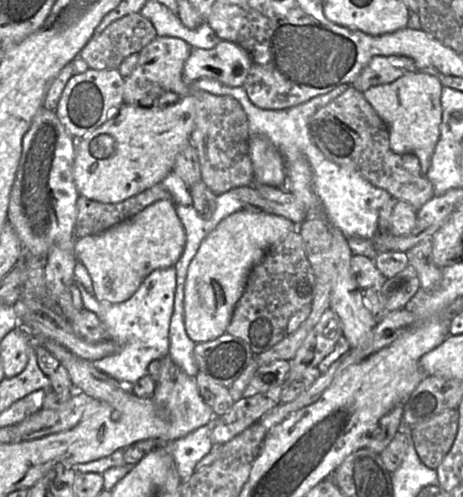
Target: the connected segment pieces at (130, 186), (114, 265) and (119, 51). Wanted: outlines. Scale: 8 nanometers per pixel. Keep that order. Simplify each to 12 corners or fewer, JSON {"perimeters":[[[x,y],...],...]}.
{"perimeters":[[[191,94],[121,105],[75,139],[79,195],[161,183],[190,142]],[[159,200],[74,252],[94,297],[121,303],[175,266],[185,230]],[[141,13],[93,35],[79,56],[95,70],[118,69],[157,37]]]}

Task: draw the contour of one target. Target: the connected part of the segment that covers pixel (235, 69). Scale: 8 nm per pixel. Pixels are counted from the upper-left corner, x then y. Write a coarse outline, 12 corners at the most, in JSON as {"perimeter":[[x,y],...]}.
{"perimeter":[[235,43],[193,49],[183,78],[243,87],[251,57]]}

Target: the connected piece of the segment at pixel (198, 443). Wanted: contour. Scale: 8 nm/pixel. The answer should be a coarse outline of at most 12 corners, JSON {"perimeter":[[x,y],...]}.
{"perimeter":[[218,416],[169,444],[180,479],[187,481],[212,449]]}

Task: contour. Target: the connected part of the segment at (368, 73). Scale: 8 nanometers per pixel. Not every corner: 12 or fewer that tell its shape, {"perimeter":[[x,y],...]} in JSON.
{"perimeter":[[375,56],[351,84],[367,89],[417,72],[406,56]]}

